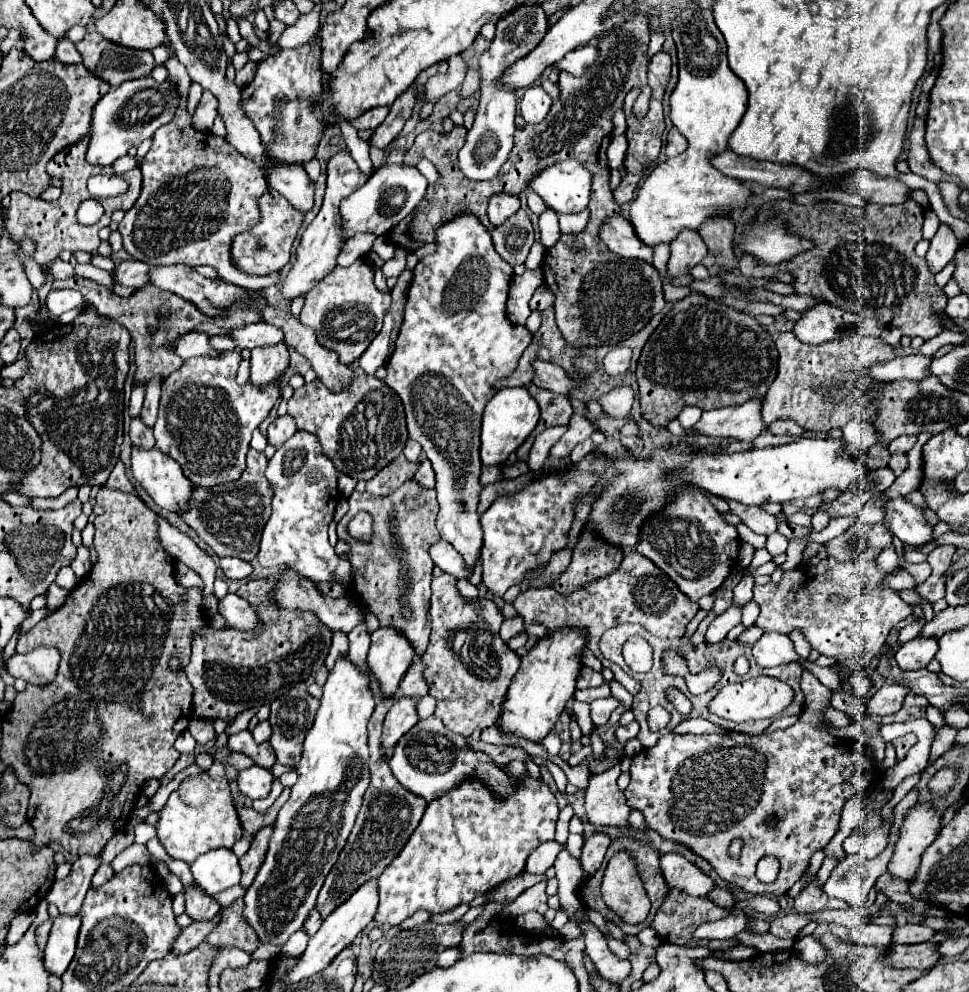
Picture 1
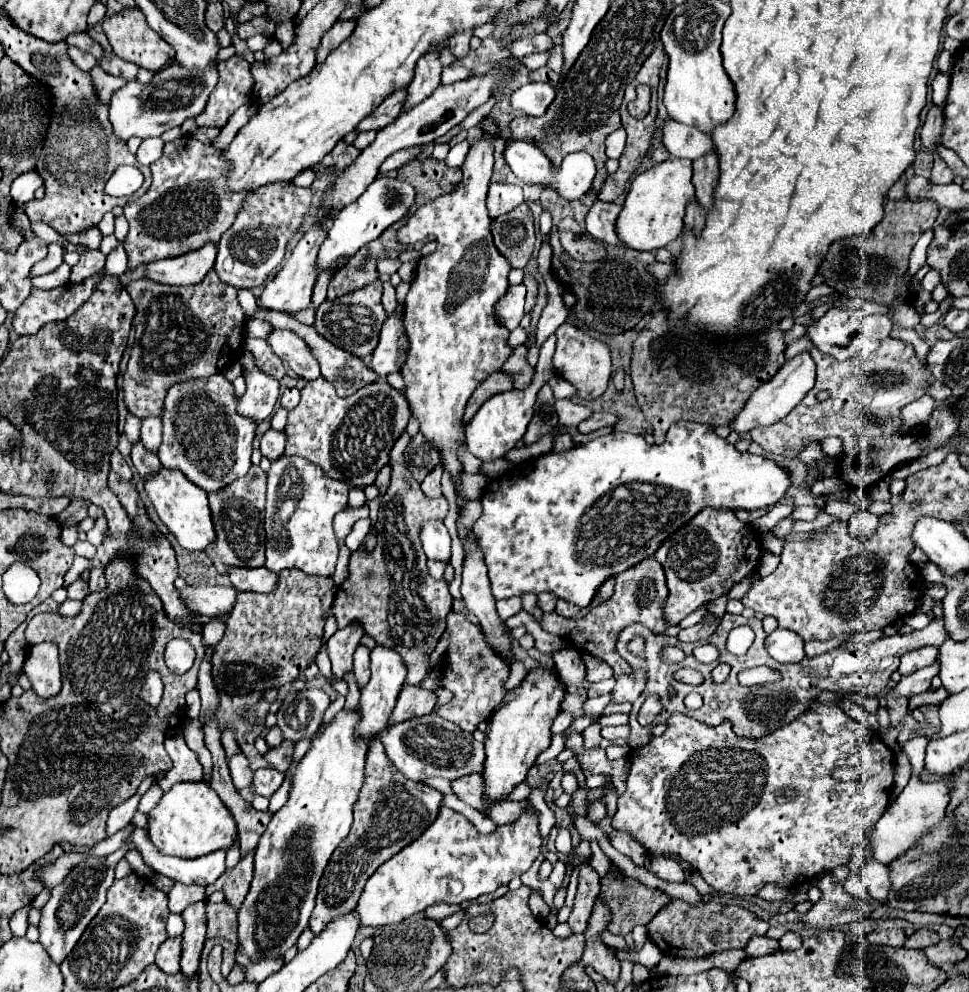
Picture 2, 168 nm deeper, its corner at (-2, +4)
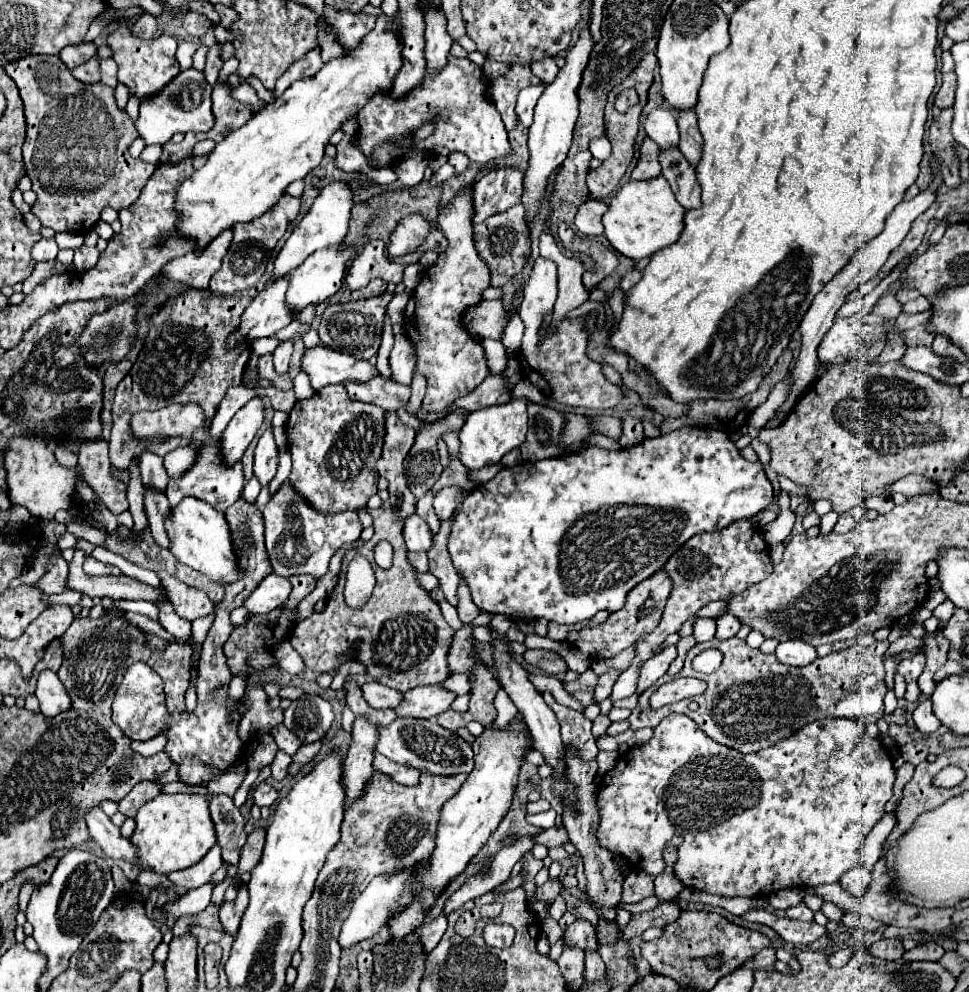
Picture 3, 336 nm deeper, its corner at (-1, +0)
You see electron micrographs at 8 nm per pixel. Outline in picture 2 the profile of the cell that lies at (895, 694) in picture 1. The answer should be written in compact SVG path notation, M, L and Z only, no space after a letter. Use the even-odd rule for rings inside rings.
M934 663L934 665L928 665L926 669L920 669L920 671L908 675L908 677L902 677L902 679L894 685L892 693L902 695L902 697L912 697L912 695L918 695L918 693L928 691L930 681L932 681L932 677L938 673L938 669L940 669L940 665Z

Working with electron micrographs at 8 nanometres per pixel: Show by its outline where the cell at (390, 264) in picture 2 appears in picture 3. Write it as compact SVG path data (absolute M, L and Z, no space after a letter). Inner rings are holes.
M381 239L369 241L359 255L351 261L345 273L345 281L351 289L365 287L371 279L383 279L387 283L401 283L403 265L395 263L385 255L385 243Z

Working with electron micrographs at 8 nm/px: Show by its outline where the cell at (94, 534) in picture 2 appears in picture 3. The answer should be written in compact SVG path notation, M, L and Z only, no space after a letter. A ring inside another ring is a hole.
M76 550L73 561L69 564L67 577L67 589L85 593L89 597L111 597L111 599L145 599L145 601L159 601L159 597L165 593L163 589L155 589L149 585L143 585L131 577L107 577L91 576L84 573L84 551Z

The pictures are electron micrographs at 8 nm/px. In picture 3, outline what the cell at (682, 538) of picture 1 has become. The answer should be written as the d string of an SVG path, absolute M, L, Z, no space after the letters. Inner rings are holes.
M749 519L735 521L723 531L703 533L687 541L677 553L673 553L673 557L665 565L665 573L673 579L673 591L671 597L667 599L661 623L635 643L635 659L613 685L611 701L635 693L635 685L639 679L639 665L643 665L643 661L653 657L657 645L661 645L661 641L667 635L677 633L681 623L693 617L703 605L707 605L709 601L729 601L733 595L739 595L747 587L763 581L771 571L773 571L773 559L769 555L769 547L763 541L761 531Z

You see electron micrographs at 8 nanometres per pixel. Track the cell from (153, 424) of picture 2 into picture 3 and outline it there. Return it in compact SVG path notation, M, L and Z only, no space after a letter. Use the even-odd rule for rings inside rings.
M145 451L141 455L139 469L141 469L141 483L143 483L143 487L151 485L151 489L159 489L161 493L165 493L169 477L167 477L167 473L163 469L163 459L161 457L153 455L151 451Z

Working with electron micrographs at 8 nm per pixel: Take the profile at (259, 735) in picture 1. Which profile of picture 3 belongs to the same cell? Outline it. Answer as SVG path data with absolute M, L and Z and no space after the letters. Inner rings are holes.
M277 751L273 763L271 763L271 777L281 781L287 777L287 769L289 769L289 763L291 763L291 757L285 755L283 751Z

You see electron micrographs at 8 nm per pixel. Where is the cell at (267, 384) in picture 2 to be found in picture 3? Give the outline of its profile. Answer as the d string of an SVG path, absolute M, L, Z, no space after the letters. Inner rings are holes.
M255 397L233 415L233 421L227 425L219 441L219 453L223 465L235 465L237 461L241 461L245 449L249 447L257 429L263 423L263 411L265 407L261 399Z

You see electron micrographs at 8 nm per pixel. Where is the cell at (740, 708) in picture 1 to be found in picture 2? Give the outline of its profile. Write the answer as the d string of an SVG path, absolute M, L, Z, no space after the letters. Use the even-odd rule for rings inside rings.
M820 693L816 709L806 711L796 721L760 739L736 737L728 723L710 727L680 713L670 715L666 733L654 737L642 749L630 751L628 789L618 797L618 811L612 825L630 831L652 855L680 855L700 871L710 887L732 895L756 895L766 883L794 889L816 873L846 863L854 845L867 844L868 828L886 809L892 787L894 753L876 733L870 733L862 723L846 715L836 701L836 695ZM860 745L870 745L872 779L836 781L832 777L834 769L856 767L862 761L860 753L868 747ZM876 753L888 753L888 773L878 773ZM690 807L706 807L706 815Z

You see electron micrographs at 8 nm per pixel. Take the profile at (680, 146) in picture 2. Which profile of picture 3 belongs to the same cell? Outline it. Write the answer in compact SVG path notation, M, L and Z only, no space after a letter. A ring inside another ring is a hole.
M653 109L645 123L645 133L661 147L671 147L671 145L679 145L679 131L677 131L677 123L675 123L675 115L667 109Z

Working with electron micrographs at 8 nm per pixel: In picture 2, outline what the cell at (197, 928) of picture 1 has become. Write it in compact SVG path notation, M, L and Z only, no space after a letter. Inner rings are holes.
M182 935L164 941L156 953L156 965L166 973L180 971L180 937Z

